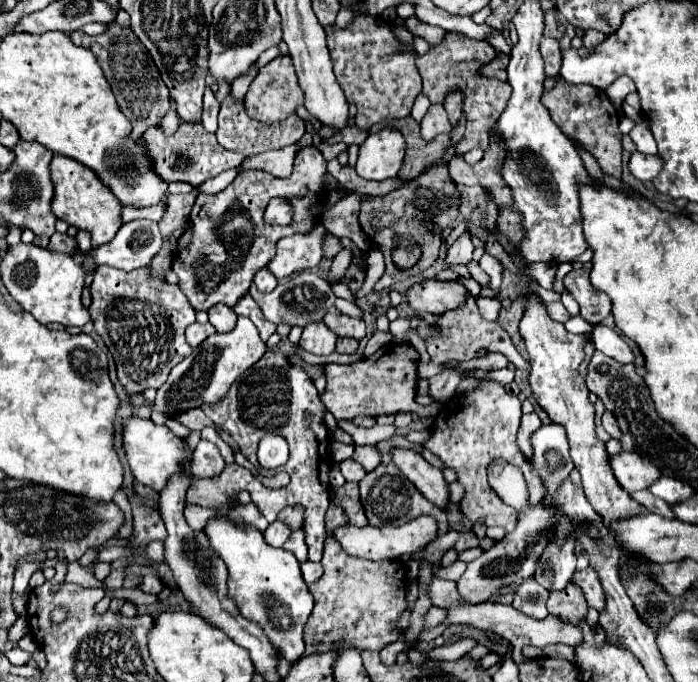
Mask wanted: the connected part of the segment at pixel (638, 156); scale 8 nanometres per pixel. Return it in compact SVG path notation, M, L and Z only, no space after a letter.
M635 151L629 161L631 173L641 181L651 181L663 171L663 159L659 155L647 155L641 151Z

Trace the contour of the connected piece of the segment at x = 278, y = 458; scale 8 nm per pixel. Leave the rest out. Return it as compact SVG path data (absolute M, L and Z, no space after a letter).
M265 435L259 441L257 457L265 469L281 469L289 459L289 443L281 435Z

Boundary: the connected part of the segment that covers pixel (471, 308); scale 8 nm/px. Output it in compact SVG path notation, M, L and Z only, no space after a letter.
M467 291L465 295L465 303L459 305L457 309L451 309L447 313L443 313L443 317L439 321L435 321L433 325L437 325L441 329L441 335L437 339L429 339L427 341L427 351L429 355L433 355L435 363L445 363L445 361L469 361L477 355L479 349L487 349L487 351L499 351L503 353L519 371L529 373L529 361L525 361L519 351L515 349L515 345L511 345L511 339L507 337L505 329L501 329L499 323L489 323L483 321L475 303L475 297Z

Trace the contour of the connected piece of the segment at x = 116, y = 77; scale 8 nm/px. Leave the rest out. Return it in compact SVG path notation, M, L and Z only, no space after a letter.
M109 23L107 33L99 35L99 37L83 33L83 47L89 49L94 43L97 43L101 49L91 49L91 51L97 57L97 63L103 69L105 79L109 81L111 91L115 93L115 99L117 99L117 105L119 105L121 113L133 125L131 139L137 139L151 125L159 125L161 119L165 117L165 113L169 111L169 107L171 107L169 89L163 83L163 79L161 79L155 63L151 61L151 55L141 45L141 41L131 33L131 29L119 29L117 23Z

